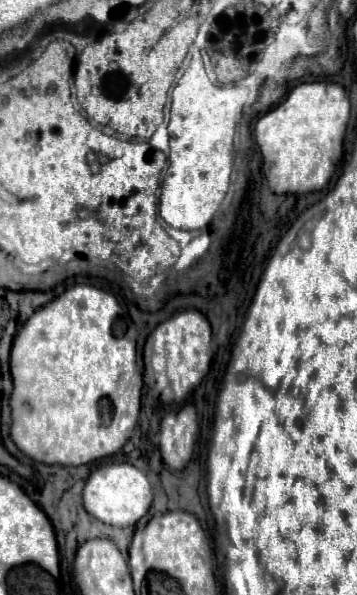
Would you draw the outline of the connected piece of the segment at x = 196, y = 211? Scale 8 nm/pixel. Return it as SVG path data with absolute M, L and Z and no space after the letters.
M196 52L188 70L172 90L170 106L170 154L168 172L162 182L160 216L166 224L180 230L204 228L218 206L222 204L232 172L232 140L234 128L242 118L242 108L248 98L248 88L242 86L214 86L202 66L202 58Z

